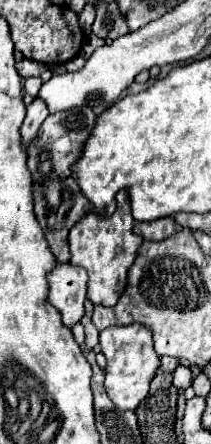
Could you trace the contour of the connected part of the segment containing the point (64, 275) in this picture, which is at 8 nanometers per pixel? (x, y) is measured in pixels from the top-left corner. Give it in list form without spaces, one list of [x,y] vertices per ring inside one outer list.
[[[54,266],[50,278],[50,304],[54,304],[60,314],[62,322],[72,328],[84,316],[84,300],[88,292],[88,274],[80,266]]]

